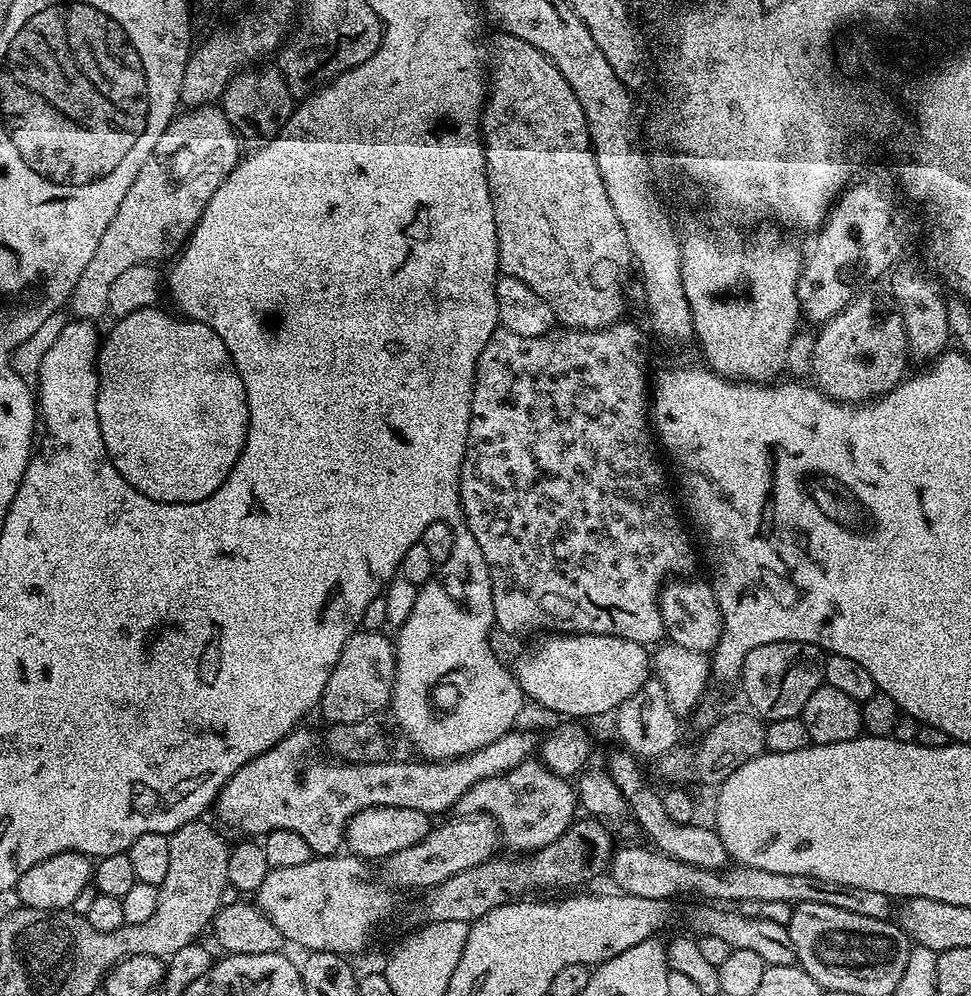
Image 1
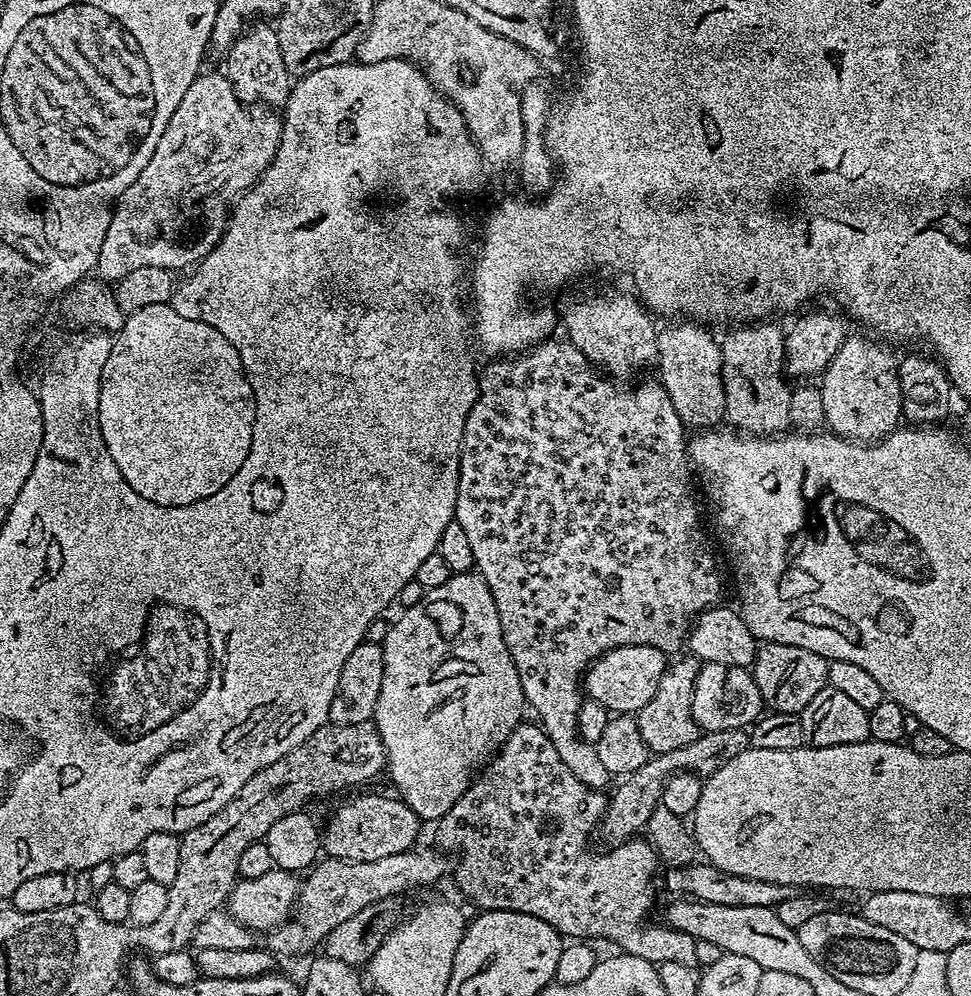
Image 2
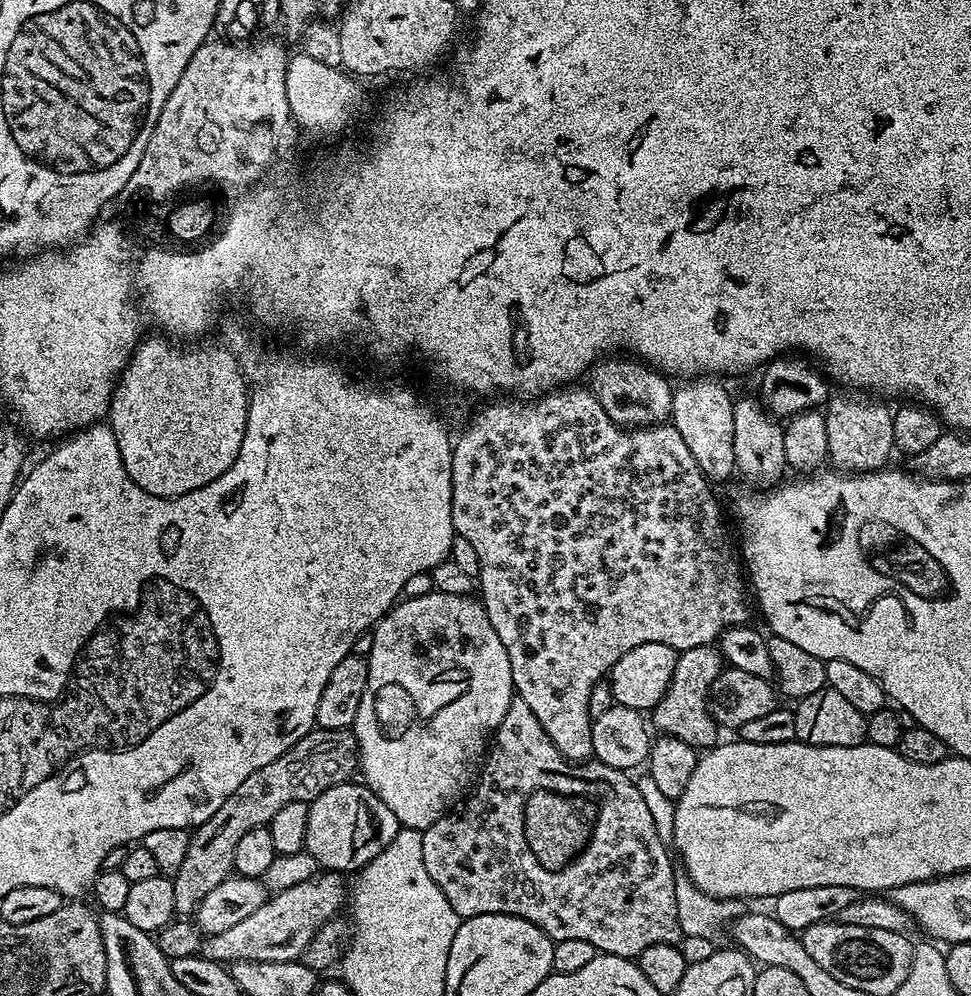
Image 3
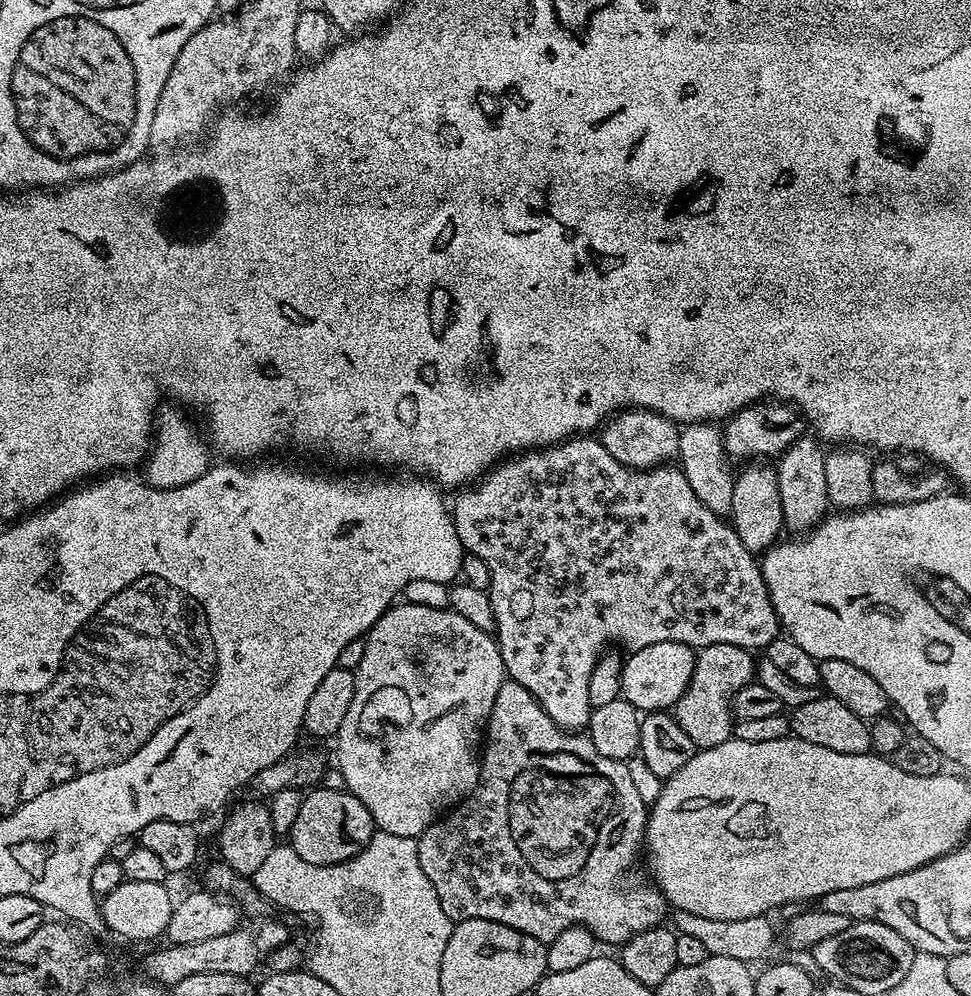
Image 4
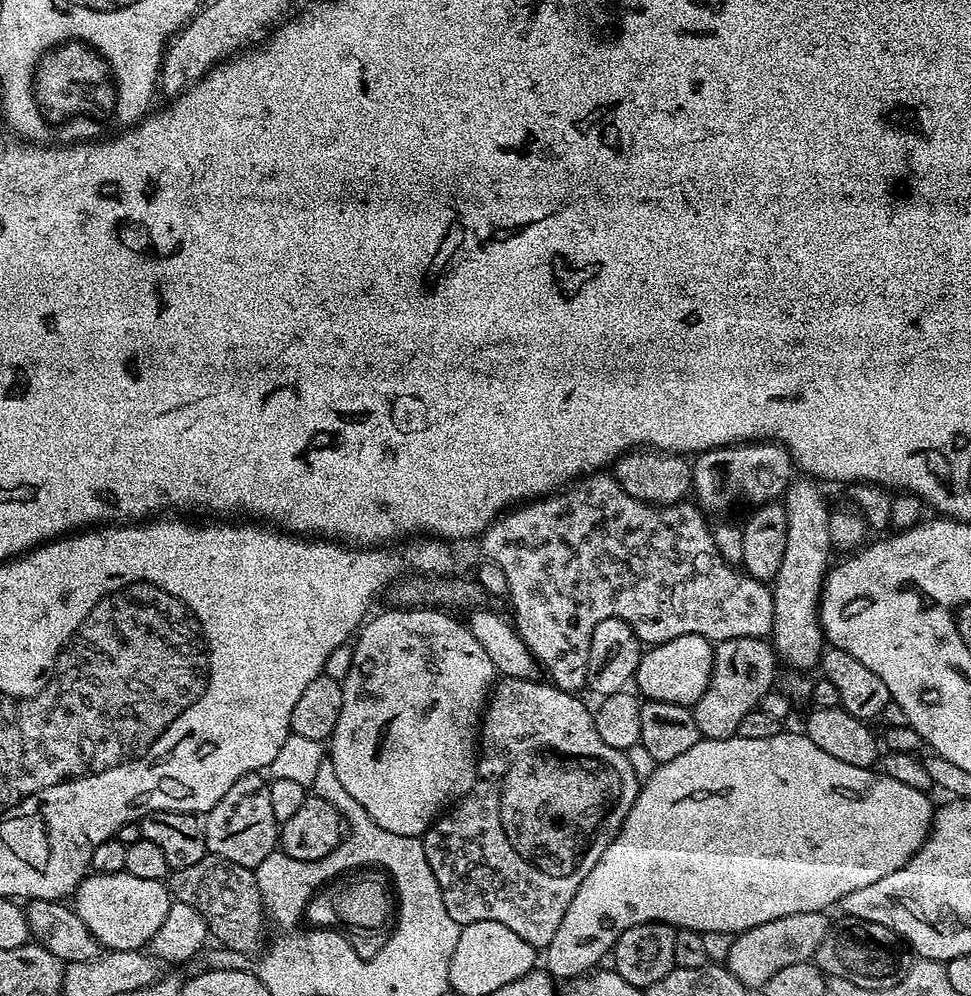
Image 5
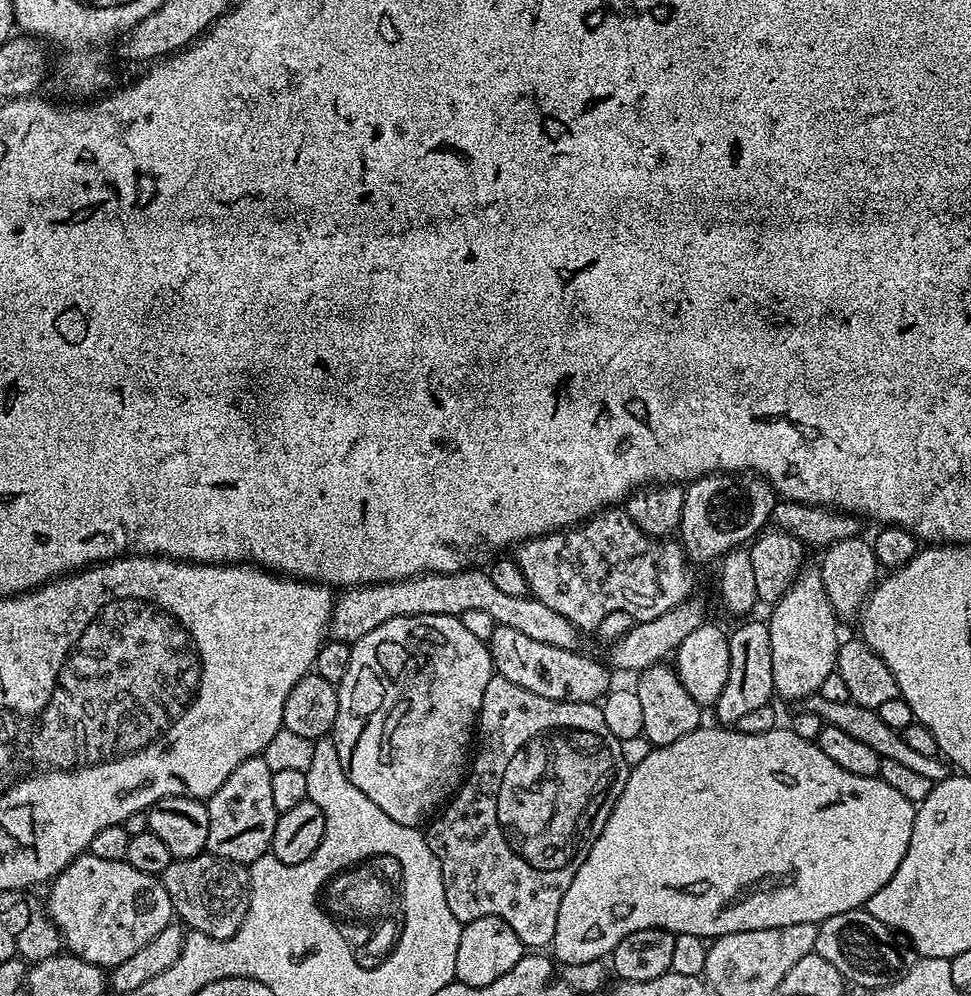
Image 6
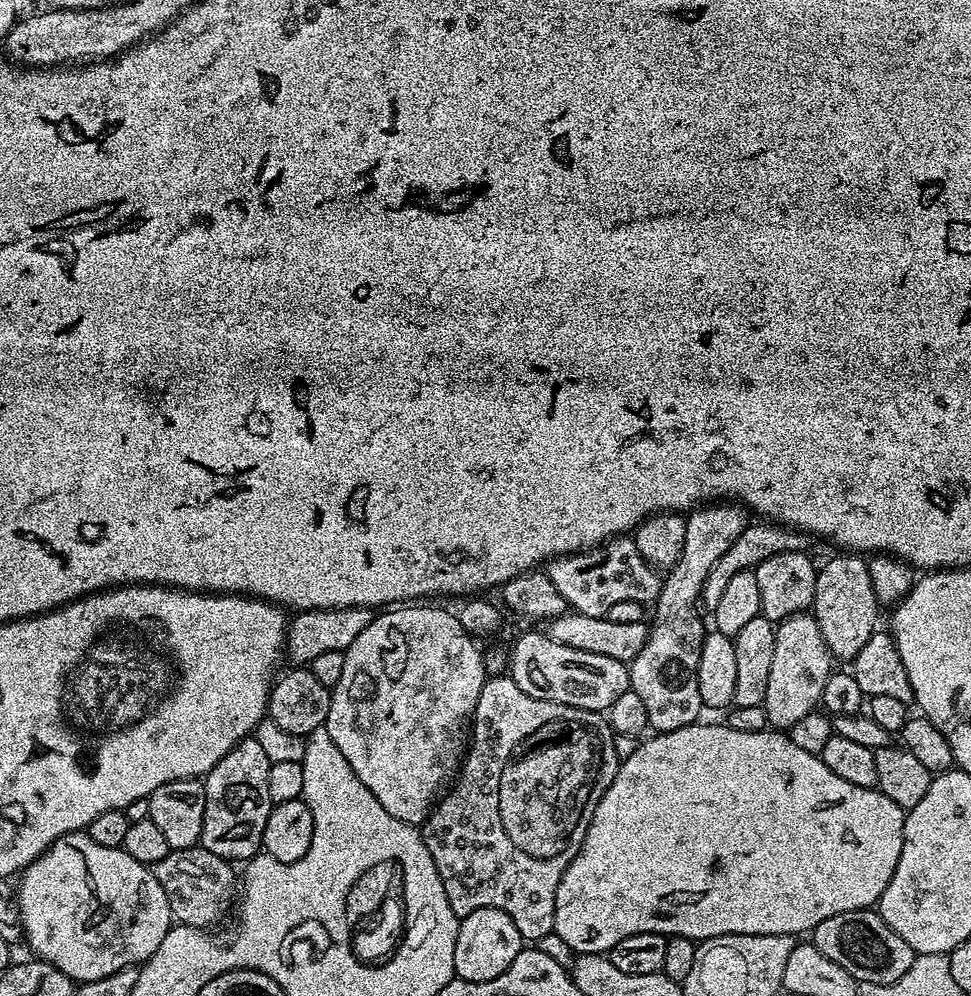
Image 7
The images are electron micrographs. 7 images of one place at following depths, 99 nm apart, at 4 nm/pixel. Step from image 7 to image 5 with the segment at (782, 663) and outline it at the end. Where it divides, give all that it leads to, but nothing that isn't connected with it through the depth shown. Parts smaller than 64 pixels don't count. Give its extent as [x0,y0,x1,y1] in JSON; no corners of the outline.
[770,478,834,670]

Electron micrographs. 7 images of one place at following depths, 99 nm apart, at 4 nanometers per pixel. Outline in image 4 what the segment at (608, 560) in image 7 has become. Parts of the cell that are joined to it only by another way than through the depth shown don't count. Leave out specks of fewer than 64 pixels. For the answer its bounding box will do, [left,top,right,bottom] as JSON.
[451,434,782,730]

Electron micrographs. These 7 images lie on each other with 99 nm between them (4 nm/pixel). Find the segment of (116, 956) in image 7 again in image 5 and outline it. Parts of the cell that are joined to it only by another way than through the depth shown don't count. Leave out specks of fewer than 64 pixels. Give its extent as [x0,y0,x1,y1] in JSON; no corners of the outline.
[74,872,174,950]

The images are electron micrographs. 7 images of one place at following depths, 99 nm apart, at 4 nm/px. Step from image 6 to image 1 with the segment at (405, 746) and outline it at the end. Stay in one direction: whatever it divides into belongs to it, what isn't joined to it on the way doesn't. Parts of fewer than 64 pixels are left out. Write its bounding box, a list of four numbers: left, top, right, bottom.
[390,515,526,762]

